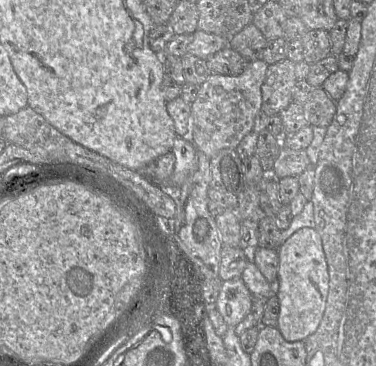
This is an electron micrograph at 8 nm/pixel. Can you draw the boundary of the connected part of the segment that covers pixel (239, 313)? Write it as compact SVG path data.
M241 277L223 281L215 303L229 327L238 325L252 307L253 296Z

